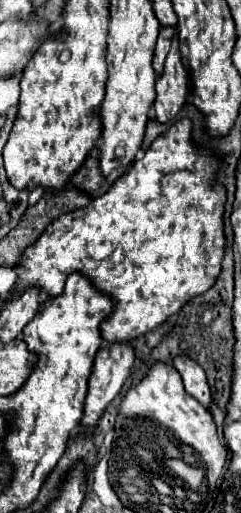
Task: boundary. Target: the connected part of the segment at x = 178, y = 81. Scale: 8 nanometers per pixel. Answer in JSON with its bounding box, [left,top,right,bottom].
[153,38,189,124]

